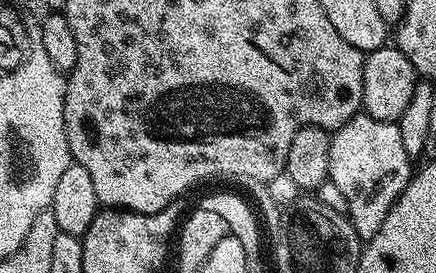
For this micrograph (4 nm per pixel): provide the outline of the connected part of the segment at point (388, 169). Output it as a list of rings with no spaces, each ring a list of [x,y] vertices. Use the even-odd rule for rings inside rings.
[[[367,115],[351,117],[341,129],[331,134],[330,171],[328,180],[342,190],[346,199],[349,223],[361,242],[368,242],[378,235],[386,215],[414,176],[413,162],[402,147],[402,131],[395,121],[379,121]]]

